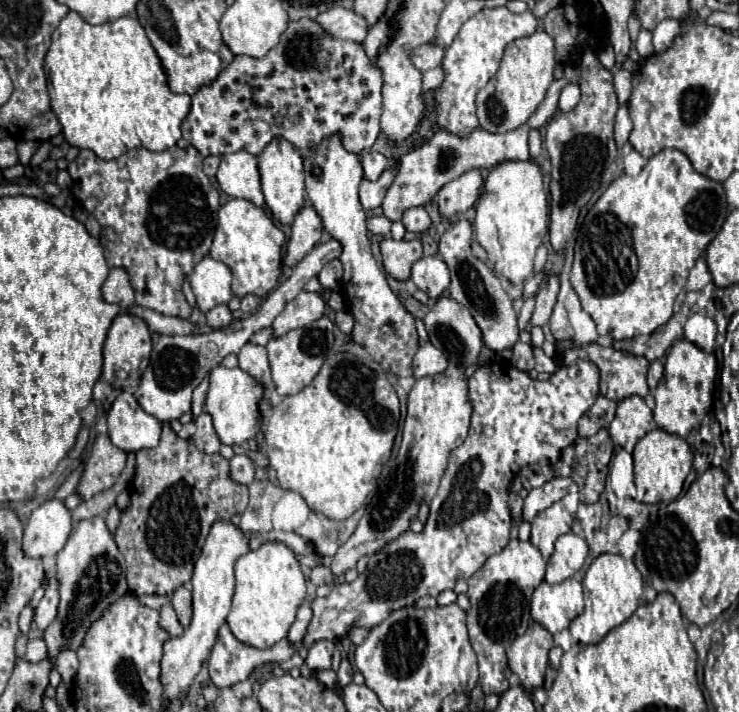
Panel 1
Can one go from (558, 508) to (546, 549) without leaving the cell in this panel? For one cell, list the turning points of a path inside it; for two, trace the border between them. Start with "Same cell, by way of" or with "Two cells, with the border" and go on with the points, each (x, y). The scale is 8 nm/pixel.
Same cell, by way of (548, 529)

